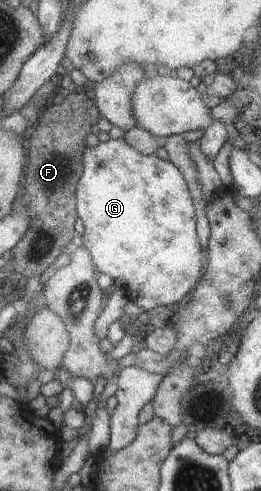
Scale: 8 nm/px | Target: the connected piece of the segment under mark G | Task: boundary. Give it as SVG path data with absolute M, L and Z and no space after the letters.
M108 139L106 142L99 142L94 148L86 148L84 150L84 174L80 179L77 188L77 210L79 211L79 218L82 220L85 231L82 237L83 246L85 246L92 254L95 265L103 274L109 274L111 277L122 278L126 284L125 292L127 298L138 308L142 308L144 312L148 310L156 311L156 307L166 308L170 304L182 300L184 296L196 282L199 280L200 271L200 244L196 231L194 230L195 218L194 207L190 198L190 192L186 188L186 182L182 178L182 174L170 164L170 161L160 160L156 155L144 156L139 151L134 150L132 146L128 146L124 139L114 140Z

